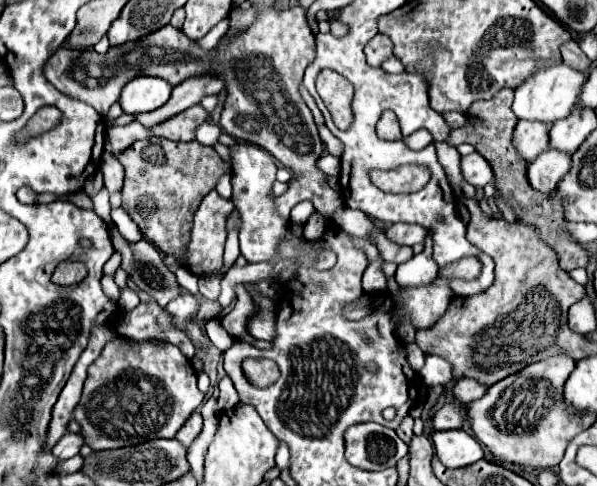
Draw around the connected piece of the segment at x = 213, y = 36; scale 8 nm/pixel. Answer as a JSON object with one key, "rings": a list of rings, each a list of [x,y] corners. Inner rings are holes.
{"rings":[[[227,16],[225,20],[221,20],[213,30],[209,30],[203,38],[195,40],[195,42],[199,44],[199,48],[201,48],[201,50],[209,50],[209,48],[213,48],[213,46],[221,40],[221,36],[227,32],[227,24],[229,24],[229,16]]]}

